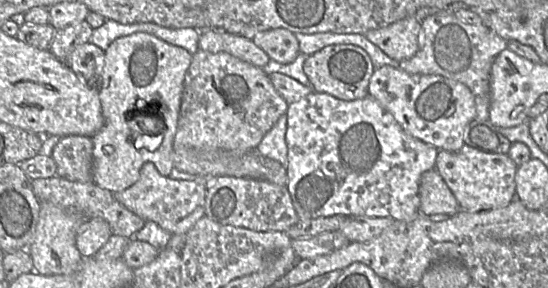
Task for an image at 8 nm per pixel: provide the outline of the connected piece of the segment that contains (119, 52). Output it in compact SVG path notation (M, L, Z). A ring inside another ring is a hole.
M137 32L137 33L130 34L128 36L119 37L115 39L104 52L105 52L105 65L104 65L103 72L102 72L102 83L99 88L99 99L101 102L101 110L102 110L102 115L104 118L104 125L97 133L95 133L91 137L93 141L92 181L99 187L103 189L107 189L111 193L115 193L115 192L126 190L127 188L131 187L134 183L136 183L140 178L140 170L142 166L144 165L144 163L146 162L153 163L155 167L157 168L158 172L162 176L170 175L174 167L173 166L173 156L174 156L173 139L175 137L177 125L178 125L181 98L182 98L182 92L183 92L183 84L184 84L185 74L191 63L192 55L184 48L169 44L157 38L154 35L144 33L144 32ZM138 114L147 114L148 115L147 120L151 125L154 125L154 126L159 125L161 128L163 128L160 131L161 134L163 134L161 140L160 138L158 138L153 143L150 143L147 140L146 141L147 148L143 147L144 141L139 141L137 138L135 141L132 137L130 137L130 128L128 127L127 122L131 122L131 116L137 116Z

